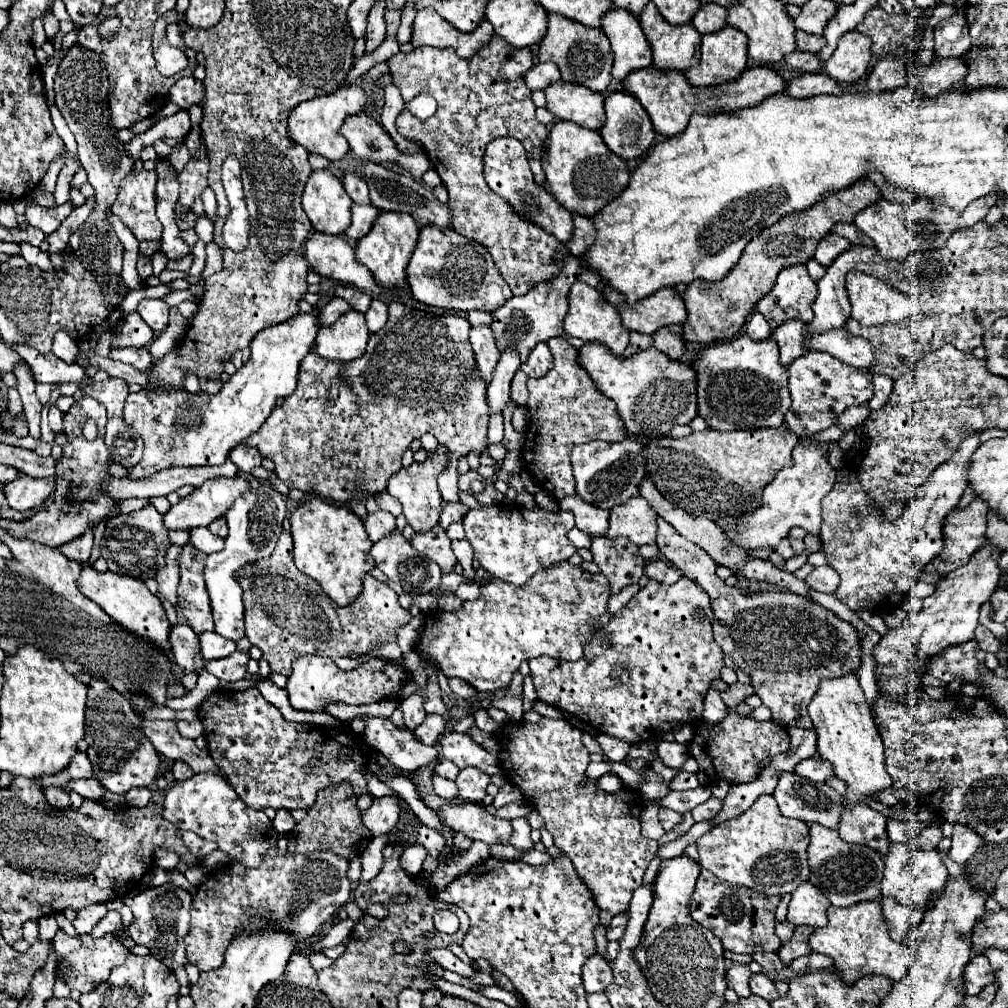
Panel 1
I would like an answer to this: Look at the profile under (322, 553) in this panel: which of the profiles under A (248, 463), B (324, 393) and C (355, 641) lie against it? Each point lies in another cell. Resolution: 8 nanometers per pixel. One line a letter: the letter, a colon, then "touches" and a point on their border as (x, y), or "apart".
A: apart
B: touches (331, 500)
C: touches (319, 583)

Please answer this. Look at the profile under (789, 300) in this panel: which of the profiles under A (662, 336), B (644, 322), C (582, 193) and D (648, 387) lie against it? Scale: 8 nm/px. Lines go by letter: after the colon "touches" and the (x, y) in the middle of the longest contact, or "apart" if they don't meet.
A: apart
B: apart
C: apart
D: apart

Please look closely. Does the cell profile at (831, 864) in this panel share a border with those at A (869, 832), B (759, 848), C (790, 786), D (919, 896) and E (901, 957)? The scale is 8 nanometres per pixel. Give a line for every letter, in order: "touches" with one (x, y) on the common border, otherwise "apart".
A: touches (860, 844)
B: touches (807, 854)
C: touches (824, 826)
D: touches (882, 875)
E: touches (853, 904)

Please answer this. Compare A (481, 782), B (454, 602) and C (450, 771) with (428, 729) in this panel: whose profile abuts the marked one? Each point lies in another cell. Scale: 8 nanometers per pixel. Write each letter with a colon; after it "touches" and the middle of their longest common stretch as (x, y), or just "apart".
A: apart
B: apart
C: apart

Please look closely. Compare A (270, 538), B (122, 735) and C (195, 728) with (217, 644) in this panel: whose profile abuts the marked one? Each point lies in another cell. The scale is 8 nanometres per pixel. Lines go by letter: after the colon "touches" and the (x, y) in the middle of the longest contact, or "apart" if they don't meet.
A: touches (224, 636)
B: apart
C: apart

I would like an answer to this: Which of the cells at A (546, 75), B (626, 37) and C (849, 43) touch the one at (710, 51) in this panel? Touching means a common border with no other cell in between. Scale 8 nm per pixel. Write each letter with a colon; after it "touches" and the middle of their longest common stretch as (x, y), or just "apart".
A: apart
B: apart
C: apart

